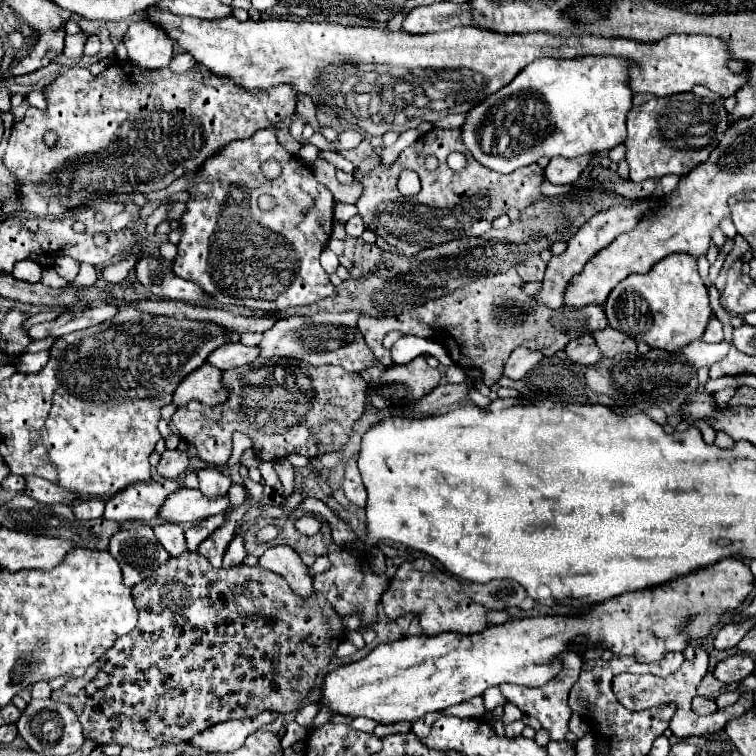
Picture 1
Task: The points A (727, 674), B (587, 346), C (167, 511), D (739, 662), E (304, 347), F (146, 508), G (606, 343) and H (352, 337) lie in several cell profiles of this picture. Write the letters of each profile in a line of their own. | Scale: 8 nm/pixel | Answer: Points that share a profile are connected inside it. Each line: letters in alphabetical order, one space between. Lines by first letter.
A D
B
C
E H
F
G

